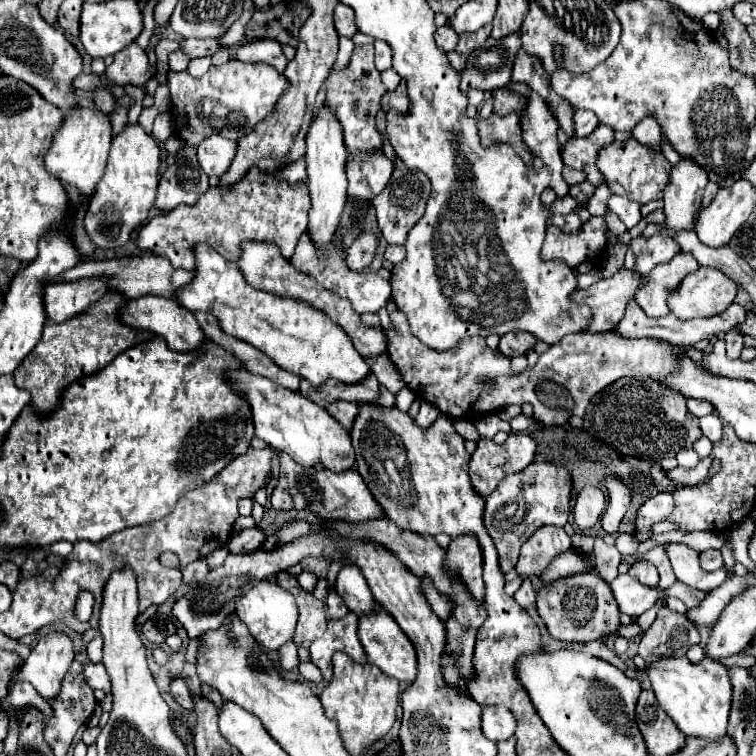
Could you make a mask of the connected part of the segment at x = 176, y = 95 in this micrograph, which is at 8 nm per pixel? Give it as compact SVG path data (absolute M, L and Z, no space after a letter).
M229 59L221 67L211 67L203 77L195 79L187 71L169 71L169 91L173 103L175 137L197 147L201 139L217 133L227 139L239 139L273 111L279 95L289 87L289 81L265 63L241 63Z

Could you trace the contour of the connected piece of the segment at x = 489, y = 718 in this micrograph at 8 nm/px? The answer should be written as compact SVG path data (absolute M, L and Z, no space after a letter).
M501 705L483 707L481 725L483 725L483 735L495 743L505 741L515 733L515 717L509 709L505 709Z

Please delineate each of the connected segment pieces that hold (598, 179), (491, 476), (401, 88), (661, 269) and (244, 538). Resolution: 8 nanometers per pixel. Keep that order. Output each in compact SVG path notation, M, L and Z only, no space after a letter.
M597 125L597 129L589 135L589 137L583 137L583 139L573 139L573 141L567 141L567 145L563 147L561 151L561 157L563 157L563 163L567 167L573 167L573 169L581 169L585 175L587 175L587 181L593 183L593 187L599 187L605 183L605 179L601 177L599 169L595 167L595 161L597 161L597 155L599 151L613 143L615 141L615 135L613 135L613 129L609 129L607 125Z
M511 433L509 439L503 445L497 445L493 439L481 435L481 439L477 441L477 449L475 449L475 453L471 455L471 461L469 461L469 479L471 479L475 493L479 497L491 495L501 479L505 479L511 473L519 473L529 463L533 463L535 453L537 453L537 443L525 433Z
M401 81L395 91L391 91L387 95L387 104L391 109L397 109L400 112L405 112L409 108L409 98L407 95L407 83Z
M677 253L671 261L653 267L649 275L645 275L647 283L637 291L635 301L649 317L661 317L669 313L667 297L679 287L683 277L697 267L699 263L691 253Z
M259 527L243 529L239 535L231 535L231 539L227 543L227 549L231 553L251 553L251 551L259 549L263 541L265 541L265 535Z

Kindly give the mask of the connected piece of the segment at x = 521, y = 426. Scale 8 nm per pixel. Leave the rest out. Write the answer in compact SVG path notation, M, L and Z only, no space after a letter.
M519 415L519 417L515 417L513 421L511 421L511 429L513 431L525 431L525 429L529 429L531 425L539 425L539 427L543 427L543 423L541 421L537 421L537 419L527 419L525 415Z

